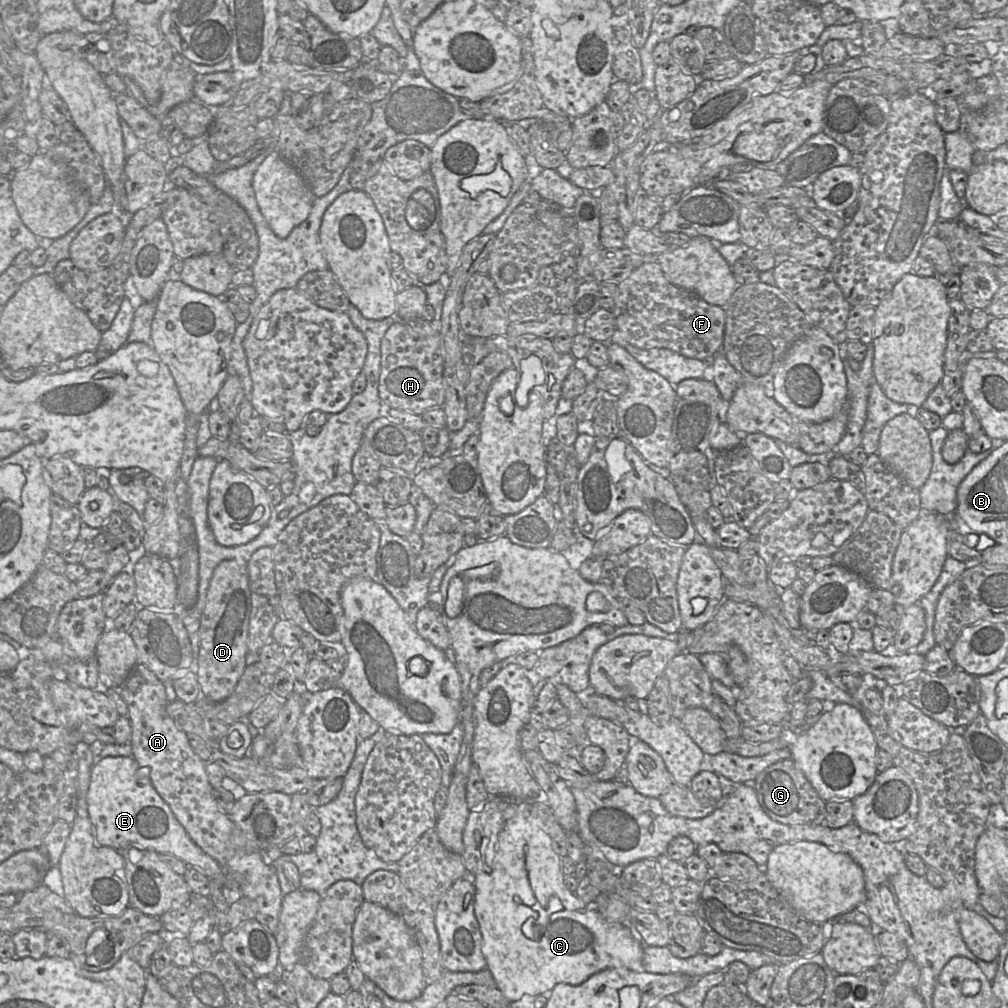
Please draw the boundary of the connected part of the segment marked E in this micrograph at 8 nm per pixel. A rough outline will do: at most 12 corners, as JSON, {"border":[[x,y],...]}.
{"border":[[133,757],[94,763],[97,841],[227,873],[193,842]]}

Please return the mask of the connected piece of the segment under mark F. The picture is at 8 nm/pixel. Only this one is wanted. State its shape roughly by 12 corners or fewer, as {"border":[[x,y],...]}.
{"border":[[646,262],[617,284],[624,340],[710,361],[724,308]]}

